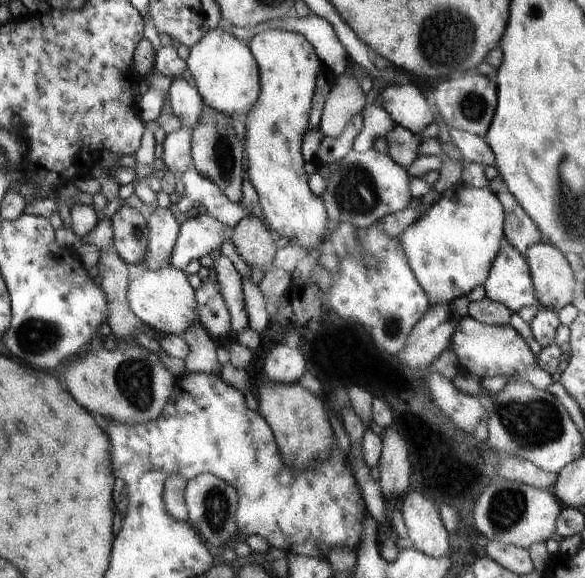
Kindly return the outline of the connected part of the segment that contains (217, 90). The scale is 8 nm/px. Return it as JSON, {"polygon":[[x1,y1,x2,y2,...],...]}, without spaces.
{"polygon":[[226,22,209,30,195,45,192,45,186,67,191,71,197,91,205,105,235,119,244,118,253,109,260,96,260,73,257,62,246,41,228,33]]}

